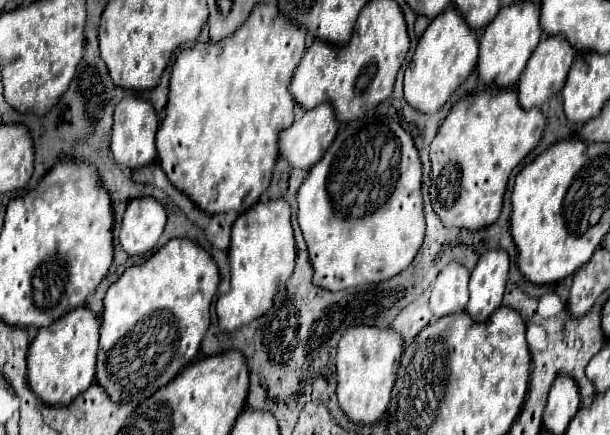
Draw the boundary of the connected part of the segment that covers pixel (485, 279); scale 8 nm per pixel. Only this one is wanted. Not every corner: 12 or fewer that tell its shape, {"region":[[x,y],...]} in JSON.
{"region":[[486,251],[470,275],[466,313],[486,321],[502,303],[508,253]]}

